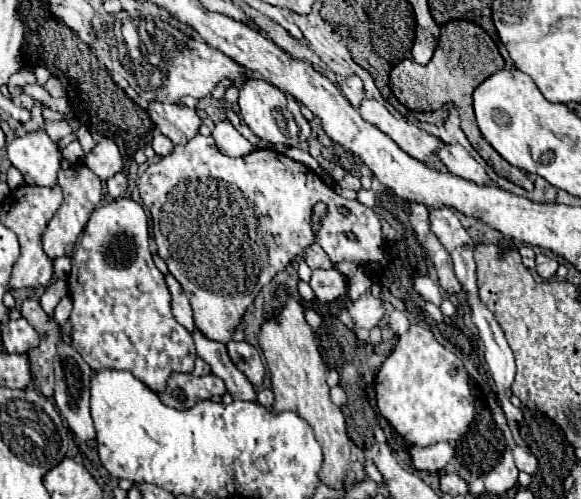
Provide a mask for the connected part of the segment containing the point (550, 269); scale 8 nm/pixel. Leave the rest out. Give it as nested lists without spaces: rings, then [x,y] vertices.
[[[536,254],[536,272],[542,278],[546,278],[546,280],[554,278],[556,276],[556,270],[558,270],[558,262],[554,258],[550,258],[546,254]]]

